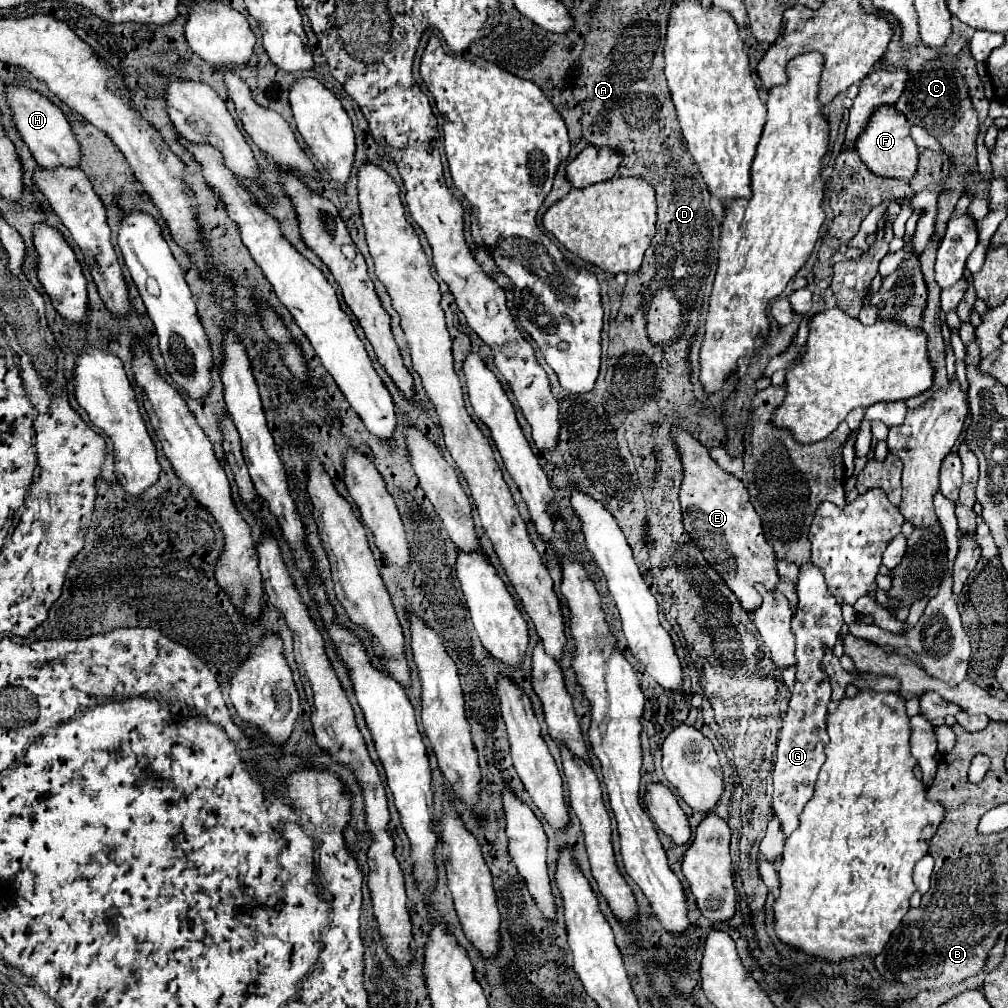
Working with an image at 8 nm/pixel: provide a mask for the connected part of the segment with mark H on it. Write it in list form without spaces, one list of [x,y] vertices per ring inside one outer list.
[[[13,86],[7,90],[7,106],[11,110],[11,120],[15,130],[19,132],[21,140],[29,146],[33,158],[43,168],[55,168],[55,166],[79,166],[81,160],[81,146],[75,140],[69,122],[65,120],[63,112],[43,94],[27,88],[27,86]]]

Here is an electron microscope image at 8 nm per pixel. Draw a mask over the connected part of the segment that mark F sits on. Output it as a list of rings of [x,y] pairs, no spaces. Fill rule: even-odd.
[[[891,104],[879,106],[871,116],[869,122],[865,126],[865,130],[861,132],[861,136],[855,142],[855,150],[861,154],[861,160],[869,166],[869,170],[877,176],[885,176],[885,178],[901,178],[901,180],[909,180],[911,174],[915,174],[917,170],[917,146],[909,136],[909,122],[907,118],[903,118],[903,114],[899,114]]]

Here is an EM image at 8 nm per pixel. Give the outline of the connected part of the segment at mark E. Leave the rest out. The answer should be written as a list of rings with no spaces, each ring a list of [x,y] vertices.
[[[671,428],[671,432],[675,436],[675,442],[679,444],[685,470],[681,484],[683,526],[691,540],[701,548],[703,558],[707,558],[713,568],[717,566],[715,570],[739,598],[741,608],[745,612],[753,612],[761,602],[759,592],[755,590],[755,582],[763,582],[767,590],[775,590],[779,580],[775,550],[763,536],[761,518],[749,502],[747,488],[739,478],[720,468],[709,456],[709,450],[701,446],[689,432],[681,428]]]

